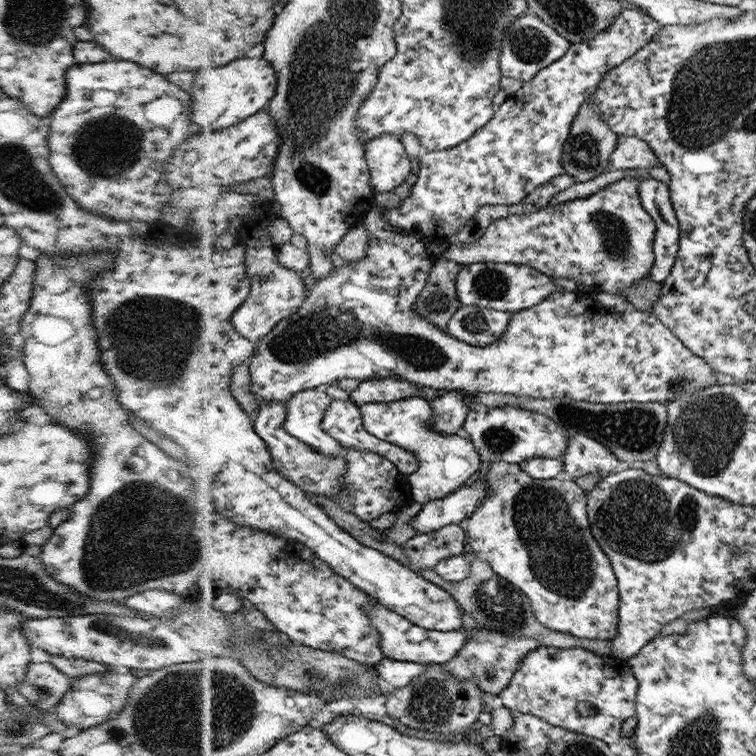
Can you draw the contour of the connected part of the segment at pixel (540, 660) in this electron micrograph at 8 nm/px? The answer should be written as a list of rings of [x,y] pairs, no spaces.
[[[542,647],[522,659],[509,687],[500,692],[503,706],[522,714],[533,714],[548,724],[559,726],[614,744],[620,740],[620,726],[626,718],[635,716],[636,677],[626,668],[622,674],[622,659],[602,657],[584,648]]]

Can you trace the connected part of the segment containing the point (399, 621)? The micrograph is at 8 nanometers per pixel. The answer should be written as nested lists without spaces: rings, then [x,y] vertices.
[[[375,599],[373,601],[375,605],[370,617],[372,617],[372,624],[376,626],[376,630],[382,634],[382,650],[388,659],[444,665],[454,659],[454,656],[457,656],[468,641],[468,633],[464,629],[451,632],[430,631],[421,625],[414,624],[412,620],[402,614],[386,608],[381,602],[377,602]]]

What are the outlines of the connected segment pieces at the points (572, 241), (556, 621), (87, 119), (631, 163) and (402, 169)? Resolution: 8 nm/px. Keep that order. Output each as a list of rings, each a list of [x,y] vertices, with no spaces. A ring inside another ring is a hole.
[[[624,178],[601,188],[590,196],[548,205],[532,214],[514,214],[489,224],[486,232],[473,243],[456,241],[437,261],[451,260],[456,264],[472,265],[484,262],[502,262],[527,265],[552,278],[574,280],[583,286],[596,286],[600,292],[609,292],[624,298],[623,292],[650,276],[656,262],[653,244],[656,242],[656,222],[641,205],[639,178]]]
[[[500,459],[489,464],[485,481],[487,482],[487,495],[481,502],[481,507],[463,522],[468,532],[470,548],[472,548],[476,559],[488,562],[495,573],[498,573],[501,578],[509,580],[512,585],[520,589],[521,592],[524,592],[525,596],[528,596],[528,599],[532,603],[533,616],[536,617],[537,622],[540,622],[544,628],[552,632],[564,632],[564,634],[574,635],[577,638],[608,640],[611,642],[617,636],[621,620],[620,586],[617,584],[617,575],[613,571],[613,565],[609,559],[609,555],[600,547],[597,539],[593,536],[588,517],[588,495],[582,491],[579,485],[576,485],[576,481],[572,478],[562,476],[556,479],[538,480],[523,470],[520,464],[514,464]]]
[[[130,60],[72,66],[66,72],[66,90],[68,94],[64,102],[48,116],[51,120],[48,160],[56,178],[84,210],[105,214],[116,220],[159,221],[162,209],[173,192],[164,178],[166,166],[175,148],[188,138],[188,130],[194,130],[189,93],[168,82],[158,72],[142,68]],[[100,90],[106,92],[104,96],[108,96],[108,100],[96,102],[96,94]]]
[[[622,136],[618,139],[617,150],[610,156],[610,170],[647,170],[662,168],[658,156],[640,137]]]
[[[386,134],[366,145],[375,192],[392,192],[414,173],[412,157],[400,137]]]

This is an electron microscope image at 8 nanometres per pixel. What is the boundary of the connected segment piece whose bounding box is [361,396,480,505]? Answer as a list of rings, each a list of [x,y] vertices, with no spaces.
[[[413,396],[396,402],[378,404],[371,402],[361,407],[365,427],[382,440],[413,452],[420,459],[420,468],[409,475],[415,500],[423,505],[450,496],[480,468],[480,458],[475,444],[464,434],[438,432],[431,424],[435,422],[434,405],[426,396]]]

